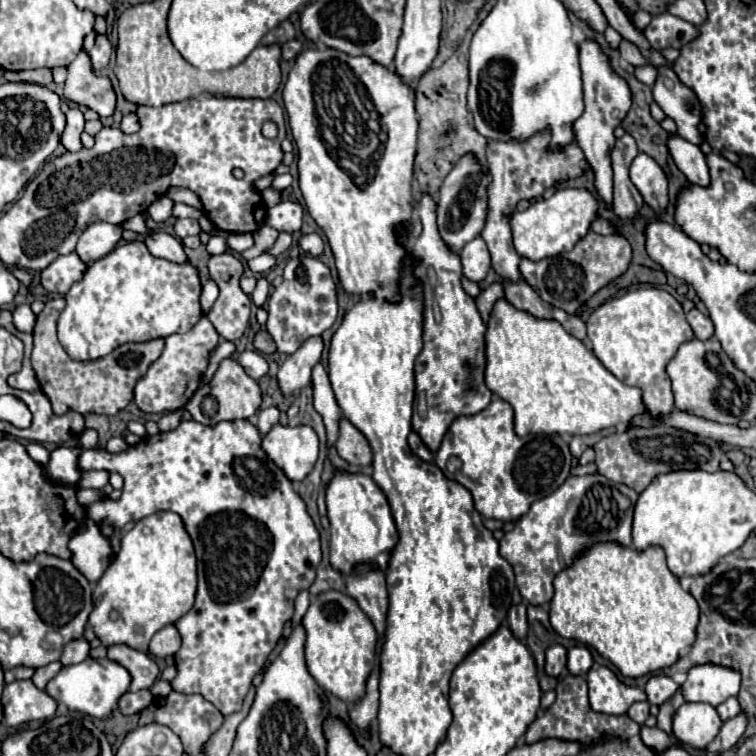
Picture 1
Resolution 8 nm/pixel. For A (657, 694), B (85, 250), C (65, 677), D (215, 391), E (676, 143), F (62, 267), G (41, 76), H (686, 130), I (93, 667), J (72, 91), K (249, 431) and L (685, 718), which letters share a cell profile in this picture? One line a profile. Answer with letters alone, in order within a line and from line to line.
A
B
C I
D
E
F
G
H
J
K
L

